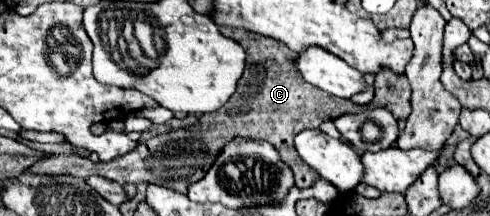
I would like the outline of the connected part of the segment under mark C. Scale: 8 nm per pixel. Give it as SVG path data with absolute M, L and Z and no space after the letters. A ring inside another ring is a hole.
M221 28L221 34L239 42L247 54L247 60L245 60L245 72L237 82L237 90L233 92L231 100L227 100L227 104L219 108L219 112L203 114L197 124L183 130L155 136L149 142L139 144L135 150L109 162L93 164L91 160L81 158L77 154L73 156L61 154L61 156L51 156L41 162L35 162L25 172L37 174L37 176L69 174L77 178L87 178L87 176L97 174L97 176L115 180L121 186L147 182L147 184L159 184L159 186L185 194L193 182L199 182L205 176L207 168L211 166L211 160L215 160L215 152L219 152L219 148L223 148L227 140L233 140L239 136L239 138L271 142L279 150L281 158L291 166L295 174L295 184L299 184L299 188L313 186L319 174L313 168L307 168L299 160L293 146L295 134L305 128L319 128L319 124L325 120L335 120L343 114L359 112L361 108L347 98L331 96L307 84L293 66L295 54L283 42L271 40L267 36L261 36L249 30L239 30L239 28Z

